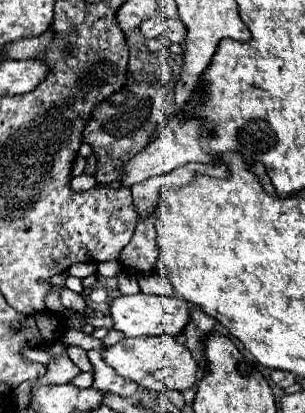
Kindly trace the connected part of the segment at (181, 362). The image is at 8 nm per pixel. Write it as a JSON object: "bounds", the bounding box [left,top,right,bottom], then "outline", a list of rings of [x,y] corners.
{"bounds":[103,336,197,392],"outline":[[[173,336],[157,338],[123,338],[121,342],[103,348],[103,362],[111,366],[119,376],[137,382],[145,390],[167,392],[167,390],[187,390],[197,382],[197,362],[191,352],[179,344]]]}

